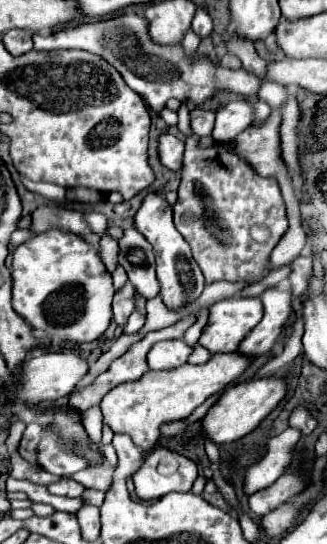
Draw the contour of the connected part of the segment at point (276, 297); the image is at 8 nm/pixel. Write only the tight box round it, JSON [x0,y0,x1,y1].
[236,288,292,358]

